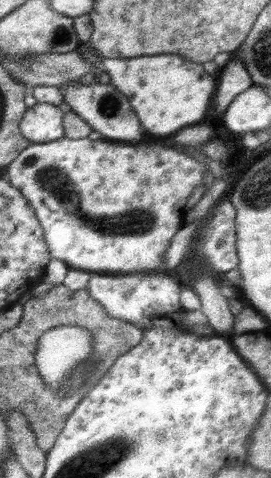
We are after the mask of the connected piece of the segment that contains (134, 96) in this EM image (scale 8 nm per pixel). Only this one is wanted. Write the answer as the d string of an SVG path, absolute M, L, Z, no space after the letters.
M175 53L129 59L103 58L101 66L109 74L110 83L127 97L145 131L155 135L171 135L199 124L216 93L215 79L205 73L202 63Z

